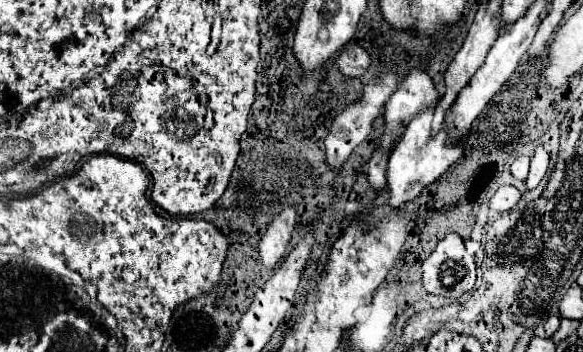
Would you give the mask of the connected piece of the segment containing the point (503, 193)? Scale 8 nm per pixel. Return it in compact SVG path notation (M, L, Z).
M501 186L489 200L489 208L491 210L509 210L511 206L517 204L517 200L521 198L519 190L513 186Z

